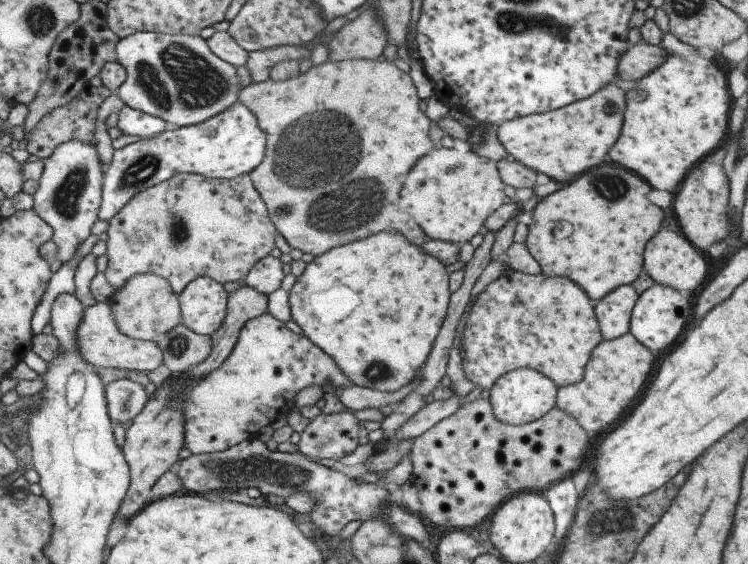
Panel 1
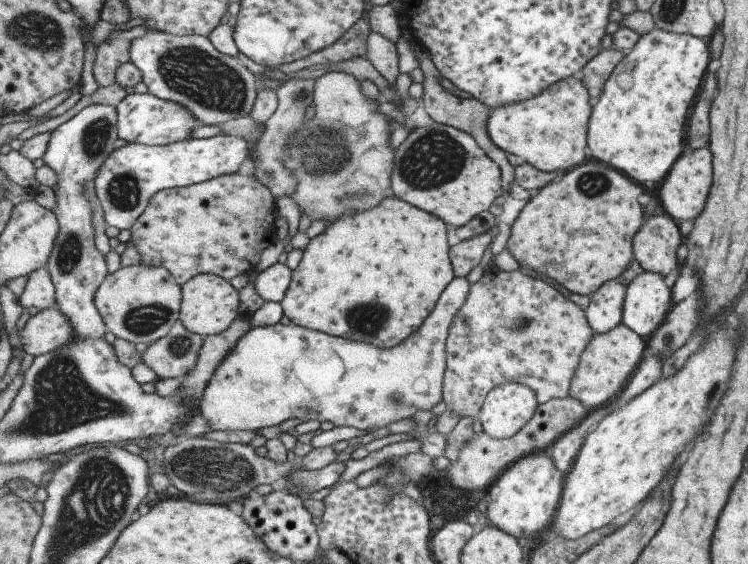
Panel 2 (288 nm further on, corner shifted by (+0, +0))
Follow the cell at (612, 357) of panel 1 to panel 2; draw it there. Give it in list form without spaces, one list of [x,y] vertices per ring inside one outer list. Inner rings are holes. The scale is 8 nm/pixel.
[[[623,322],[605,334],[593,334],[587,348],[583,348],[583,352],[579,356],[579,366],[575,368],[569,396],[579,400],[581,404],[589,406],[591,410],[601,406],[605,400],[615,398],[621,392],[621,388],[625,386],[625,380],[631,376],[631,372],[641,364],[643,352],[645,352],[645,342],[647,340],[637,336]]]

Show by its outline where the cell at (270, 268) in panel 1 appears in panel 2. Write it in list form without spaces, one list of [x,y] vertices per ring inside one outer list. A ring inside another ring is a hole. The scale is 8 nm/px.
[[[277,262],[277,264],[269,266],[267,270],[259,272],[257,292],[267,302],[281,304],[287,298],[287,292],[291,290],[291,282],[293,282],[293,268]]]

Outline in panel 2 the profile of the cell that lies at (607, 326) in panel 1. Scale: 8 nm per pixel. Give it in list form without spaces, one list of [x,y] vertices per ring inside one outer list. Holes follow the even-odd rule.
[[[609,280],[595,294],[589,296],[591,302],[585,308],[585,320],[589,322],[593,334],[605,334],[623,322],[621,310],[625,290],[627,288],[621,282]]]

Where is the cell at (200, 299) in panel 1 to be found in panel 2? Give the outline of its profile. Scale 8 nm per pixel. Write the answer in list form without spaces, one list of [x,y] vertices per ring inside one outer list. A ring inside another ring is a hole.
[[[201,274],[183,286],[181,320],[191,332],[201,334],[203,338],[219,336],[223,332],[227,332],[235,324],[235,320],[239,320],[241,306],[243,306],[241,292],[235,290],[233,284],[229,284],[229,280],[225,280],[223,276],[217,276],[217,274]]]

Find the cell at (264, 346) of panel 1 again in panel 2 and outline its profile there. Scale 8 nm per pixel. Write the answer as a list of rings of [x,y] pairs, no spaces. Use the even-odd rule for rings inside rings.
[[[467,278],[451,280],[433,312],[423,320],[423,328],[387,350],[295,324],[251,328],[203,392],[203,414],[213,430],[257,432],[299,418],[303,422],[329,420],[335,428],[355,428],[365,434],[365,430],[409,420],[419,410],[433,410],[441,402],[445,338],[449,338],[455,312],[463,306],[469,286]]]

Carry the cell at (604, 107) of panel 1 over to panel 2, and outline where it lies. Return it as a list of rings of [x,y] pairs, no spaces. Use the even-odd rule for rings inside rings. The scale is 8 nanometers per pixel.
[[[571,76],[551,84],[533,98],[491,108],[485,126],[491,142],[503,152],[517,156],[519,162],[531,164],[541,172],[565,172],[587,160],[583,148],[587,146],[589,116],[589,92],[579,76]]]

